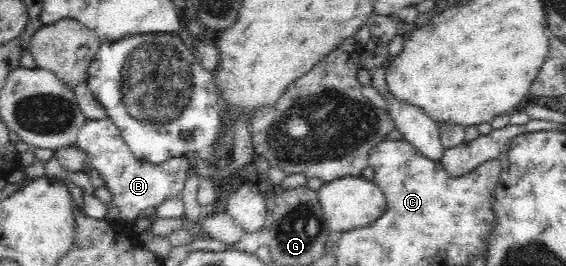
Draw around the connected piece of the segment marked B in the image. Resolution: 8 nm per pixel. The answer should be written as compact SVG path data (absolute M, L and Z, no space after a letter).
M108 117L99 120L87 120L81 127L81 130L79 130L76 146L82 149L87 158L89 158L89 163L91 163L93 169L96 169L97 173L101 176L105 188L113 196L113 204L117 207L123 223L125 221L133 223L135 215L140 215L147 208L157 208L167 199L180 196L184 189L188 170L190 169L190 160L184 156L169 159L169 161L159 166L142 163L139 159L135 158L132 149L126 146L126 142L123 141L118 127Z

